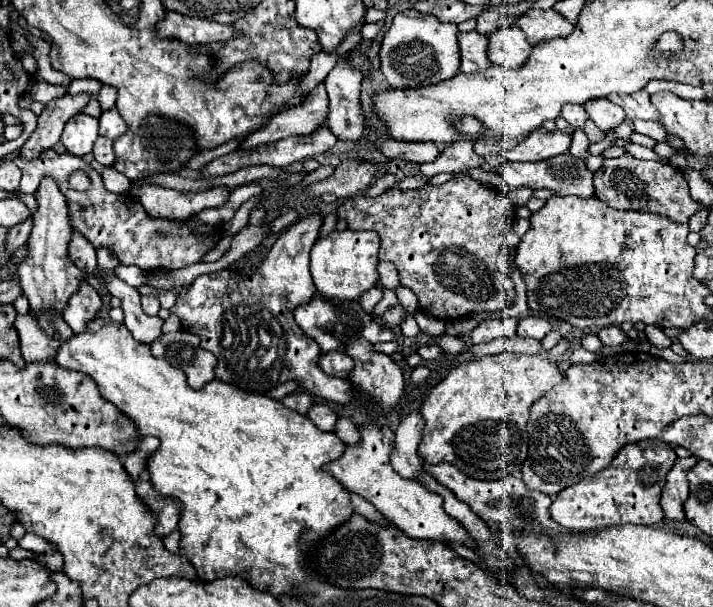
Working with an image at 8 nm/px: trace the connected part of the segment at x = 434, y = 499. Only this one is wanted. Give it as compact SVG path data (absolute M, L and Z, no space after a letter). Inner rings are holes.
M375 423L361 425L359 431L361 431L361 445L357 447L347 445L343 457L325 465L325 469L347 491L371 501L393 525L403 529L403 533L415 539L431 539L439 543L461 543L475 551L475 543L471 543L471 535L467 535L467 531L463 531L463 527L459 527L459 523L455 523L455 519L451 519L443 511L441 495L435 495L427 491L421 483L403 479L393 471L389 463L389 455L391 455L391 447L395 441L395 433L389 427L381 427Z

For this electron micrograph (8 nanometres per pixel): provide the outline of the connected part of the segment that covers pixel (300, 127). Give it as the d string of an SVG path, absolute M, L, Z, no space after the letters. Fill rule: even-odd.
M317 85L311 95L305 99L301 107L293 107L289 111L283 111L271 119L271 123L263 129L241 141L237 151L245 151L251 147L259 147L263 143L273 143L291 135L307 135L311 131L317 131L325 117L327 117L327 93L325 85Z

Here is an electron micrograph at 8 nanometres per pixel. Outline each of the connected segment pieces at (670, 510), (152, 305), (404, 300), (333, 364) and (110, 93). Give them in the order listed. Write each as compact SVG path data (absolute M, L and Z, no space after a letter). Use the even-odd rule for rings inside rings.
M695 457L689 459L677 459L673 469L667 475L667 485L661 493L661 507L665 511L667 519L673 521L687 521L683 503L689 495L689 481L687 481L687 471L697 463Z
M143 295L141 297L141 307L143 307L143 311L147 315L157 315L159 309L161 309L161 303L159 303L159 299L155 295Z
M397 287L397 297L399 297L399 301L401 301L401 305L409 311L409 313L415 313L417 309L419 309L419 303L417 303L417 297L415 297L415 293L411 293L407 287Z
M331 351L327 355L321 355L319 365L327 375L343 377L343 379L349 379L351 367L355 367L353 359L345 351Z
M103 85L101 91L99 91L99 105L101 105L101 111L105 109L111 109L115 105L115 97L117 97L117 91L109 85Z

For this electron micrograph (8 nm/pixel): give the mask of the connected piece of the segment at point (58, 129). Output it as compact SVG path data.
M81 93L81 95L63 95L59 99L53 99L49 105L45 105L43 113L39 115L37 121L37 129L31 133L31 137L25 141L25 145L19 149L19 159L23 161L35 161L37 157L41 157L43 151L51 149L61 133L65 123L75 117L77 113L81 113L81 109L87 105L89 95Z

